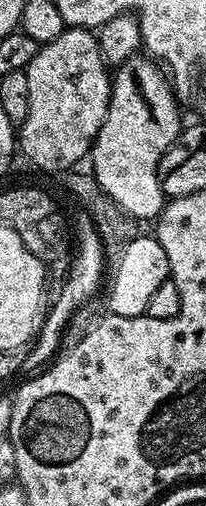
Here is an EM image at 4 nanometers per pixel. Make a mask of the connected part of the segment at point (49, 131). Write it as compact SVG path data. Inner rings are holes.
M65 28L58 39L40 46L40 50L30 59L26 70L30 79L30 115L18 129L18 149L28 156L32 165L45 169L48 173L71 170L80 160L89 156L92 142L106 119L106 111L111 101L113 78L110 66L100 50L100 38L91 29Z

